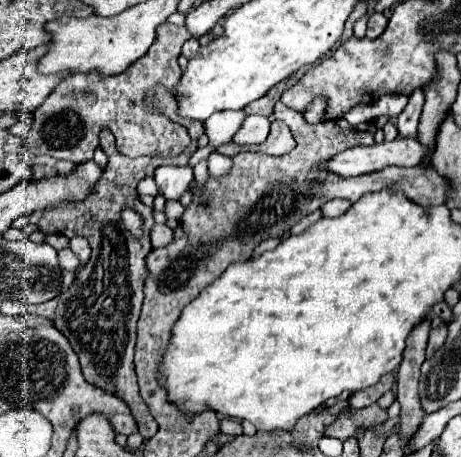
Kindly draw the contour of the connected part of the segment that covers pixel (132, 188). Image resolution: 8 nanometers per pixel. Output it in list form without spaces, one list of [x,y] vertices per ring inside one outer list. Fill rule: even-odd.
[[[103,130],[101,134],[101,148],[109,158],[109,164],[103,170],[103,176],[97,182],[95,192],[85,202],[65,204],[43,212],[33,212],[27,216],[29,222],[39,224],[39,228],[47,230],[49,234],[67,232],[69,236],[79,236],[79,234],[85,236],[91,248],[95,250],[95,264],[83,266],[65,294],[53,298],[51,302],[29,306],[27,314],[39,314],[49,318],[55,324],[55,328],[67,336],[67,340],[71,342],[73,350],[79,356],[85,380],[125,400],[137,420],[141,436],[145,436],[147,440],[157,432],[157,422],[149,414],[145,402],[137,392],[133,350],[137,338],[137,320],[143,302],[143,280],[147,280],[145,258],[151,252],[149,232],[155,222],[153,222],[153,208],[145,206],[137,196],[137,184],[139,180],[151,176],[153,170],[163,160],[153,160],[149,156],[139,156],[139,158],[123,156],[117,150],[115,138],[109,130]],[[123,206],[135,208],[145,218],[145,236],[141,240],[133,240],[133,236],[129,236],[129,232],[121,226],[119,212]],[[131,274],[141,274],[141,280],[135,280]]]

